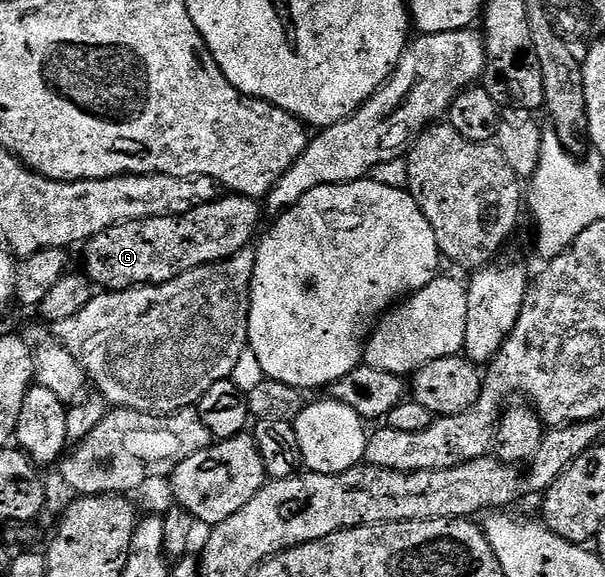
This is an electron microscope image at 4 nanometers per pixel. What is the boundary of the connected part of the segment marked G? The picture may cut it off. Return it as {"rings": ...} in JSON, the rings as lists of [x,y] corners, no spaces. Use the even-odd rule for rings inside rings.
{"rings":[[[228,193],[225,196],[225,199],[216,199],[213,203],[204,203],[201,207],[194,208],[189,215],[173,213],[159,215],[153,219],[135,219],[129,223],[119,223],[98,233],[83,244],[83,274],[97,288],[104,291],[125,291],[133,285],[165,283],[190,269],[220,263],[223,259],[232,259],[253,242],[252,234],[255,233],[256,226],[260,223],[261,204],[255,199],[249,199],[247,195]]]}

